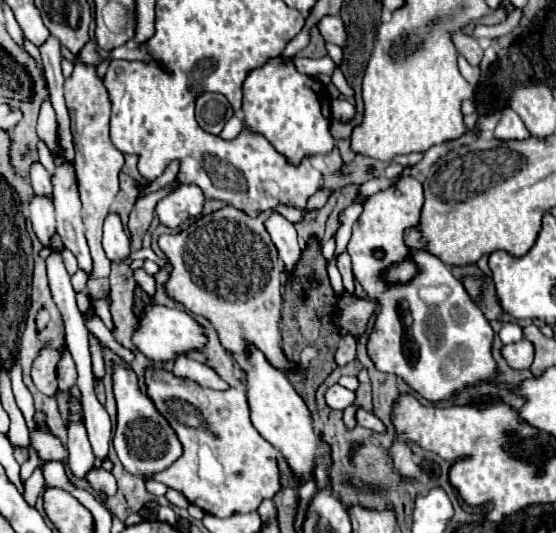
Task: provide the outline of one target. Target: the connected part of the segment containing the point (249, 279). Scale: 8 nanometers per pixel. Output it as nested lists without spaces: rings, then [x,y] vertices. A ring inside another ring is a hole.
[[[226,206],[202,216],[176,236],[160,236],[158,244],[174,266],[166,290],[188,312],[206,318],[216,328],[226,350],[248,358],[248,348],[256,346],[280,372],[298,372],[300,368],[282,350],[282,270],[276,246],[264,228],[268,214],[250,218],[234,206]]]

